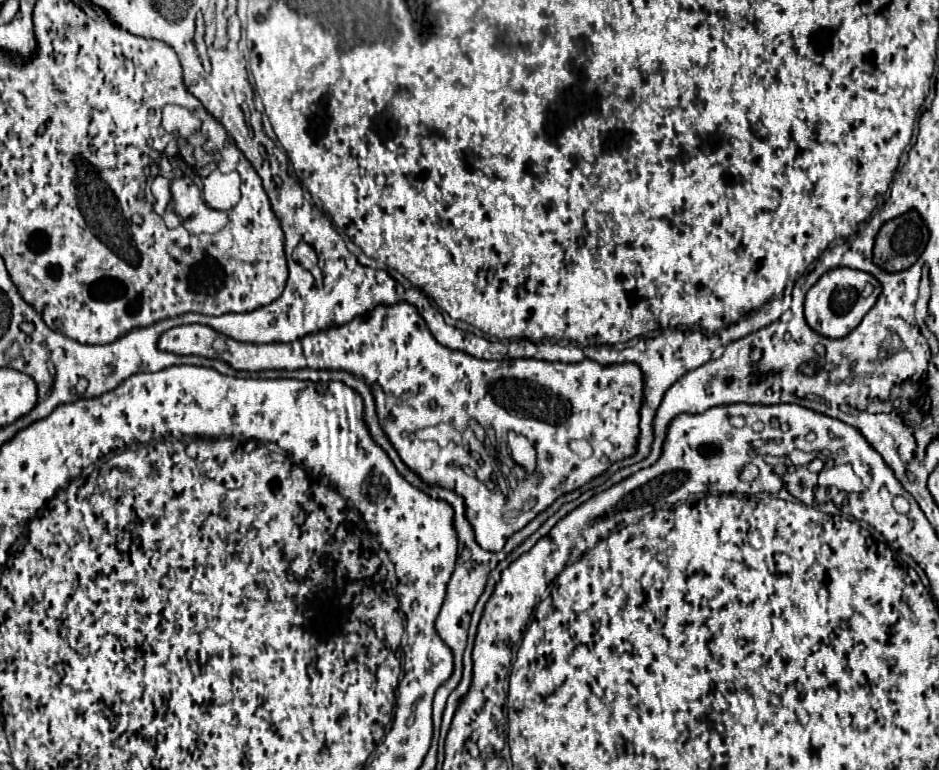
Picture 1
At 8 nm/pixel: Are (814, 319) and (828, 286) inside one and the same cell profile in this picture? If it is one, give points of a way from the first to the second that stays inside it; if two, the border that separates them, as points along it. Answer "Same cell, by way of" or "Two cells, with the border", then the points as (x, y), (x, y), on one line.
Same cell, by way of (814, 294)

